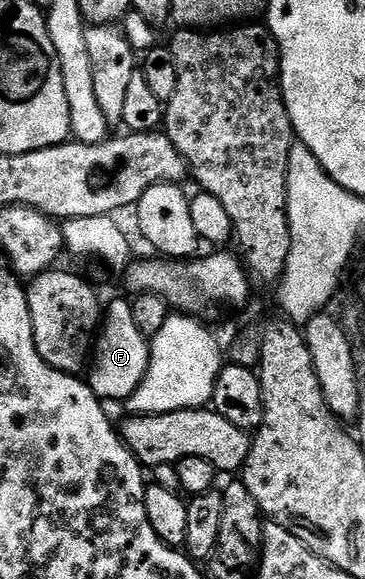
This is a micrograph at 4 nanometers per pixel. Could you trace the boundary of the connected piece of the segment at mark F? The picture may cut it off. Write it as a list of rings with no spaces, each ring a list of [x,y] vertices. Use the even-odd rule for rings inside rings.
[[[125,297],[124,299],[115,298],[109,304],[107,302],[97,337],[93,342],[89,369],[85,374],[85,381],[91,391],[100,400],[106,400],[108,403],[109,401],[122,403],[131,398],[133,392],[137,392],[141,380],[145,380],[145,372],[149,368],[150,359],[149,340],[139,331],[137,323],[133,321],[133,308],[130,301]]]

